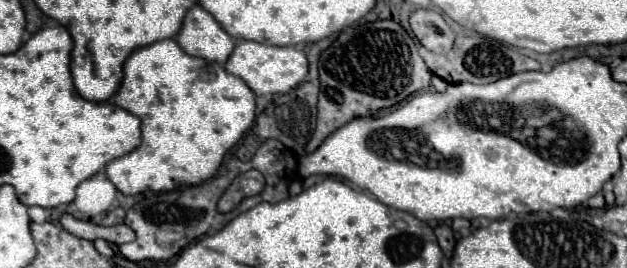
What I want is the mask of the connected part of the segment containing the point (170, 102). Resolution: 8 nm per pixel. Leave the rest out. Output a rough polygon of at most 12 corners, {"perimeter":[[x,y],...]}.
{"perimeter":[[173,39],[135,49],[115,103],[143,141],[125,195],[211,179],[255,95]]}

